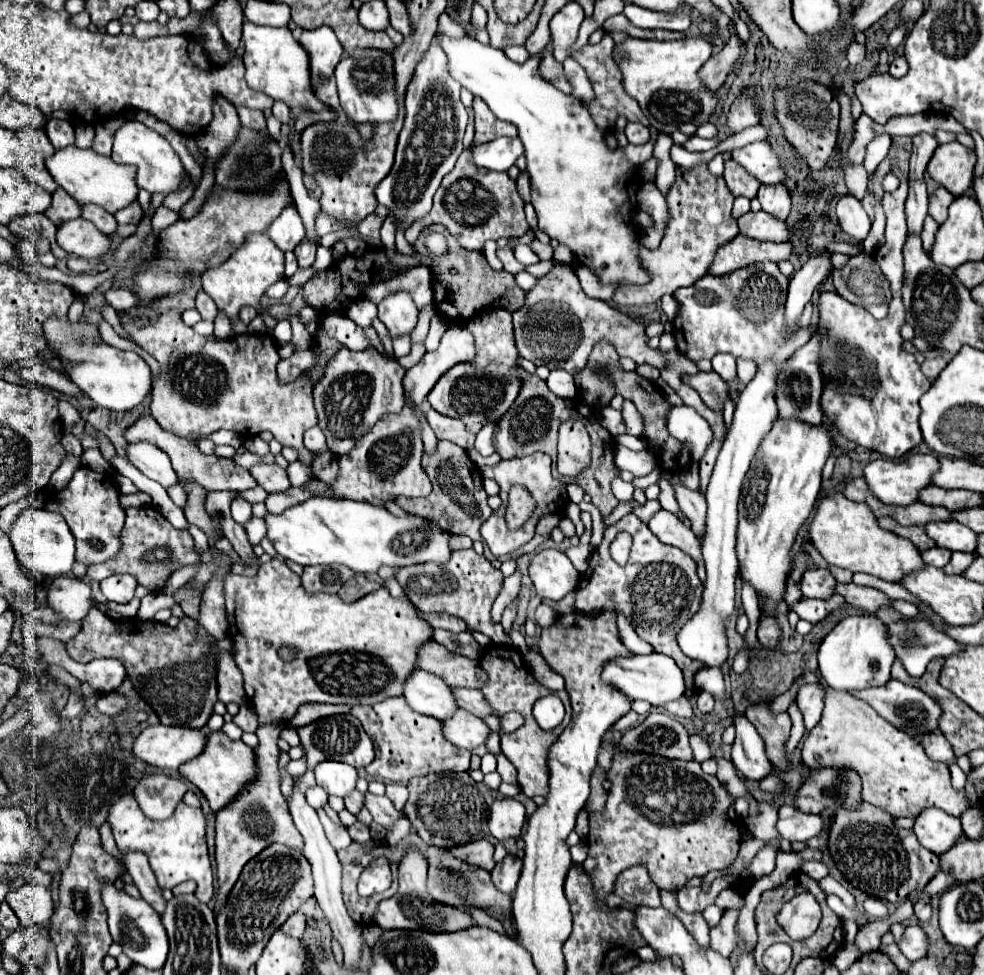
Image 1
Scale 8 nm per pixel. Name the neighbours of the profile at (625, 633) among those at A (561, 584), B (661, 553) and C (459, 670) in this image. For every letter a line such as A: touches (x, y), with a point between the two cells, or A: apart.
A: apart
B: touches (636, 631)
C: apart

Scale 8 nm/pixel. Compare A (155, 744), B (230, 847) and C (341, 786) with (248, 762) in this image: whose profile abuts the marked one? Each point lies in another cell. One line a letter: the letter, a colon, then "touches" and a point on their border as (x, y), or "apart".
A: touches (195, 755)
B: touches (245, 783)
C: apart

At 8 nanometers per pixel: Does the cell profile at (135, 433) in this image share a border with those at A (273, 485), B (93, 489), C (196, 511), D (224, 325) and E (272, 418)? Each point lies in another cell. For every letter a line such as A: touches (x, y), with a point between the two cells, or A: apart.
A: touches (253, 477)
B: apart
C: touches (194, 481)
D: apart
E: touches (168, 430)

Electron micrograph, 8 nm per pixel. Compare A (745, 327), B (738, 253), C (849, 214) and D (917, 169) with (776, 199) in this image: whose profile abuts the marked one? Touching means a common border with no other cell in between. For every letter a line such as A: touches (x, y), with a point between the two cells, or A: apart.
A: apart
B: apart
C: apart
D: apart

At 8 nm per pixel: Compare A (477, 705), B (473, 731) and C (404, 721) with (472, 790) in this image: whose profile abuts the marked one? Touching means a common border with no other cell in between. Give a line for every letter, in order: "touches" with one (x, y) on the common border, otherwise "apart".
A: apart
B: apart
C: touches (438, 773)

